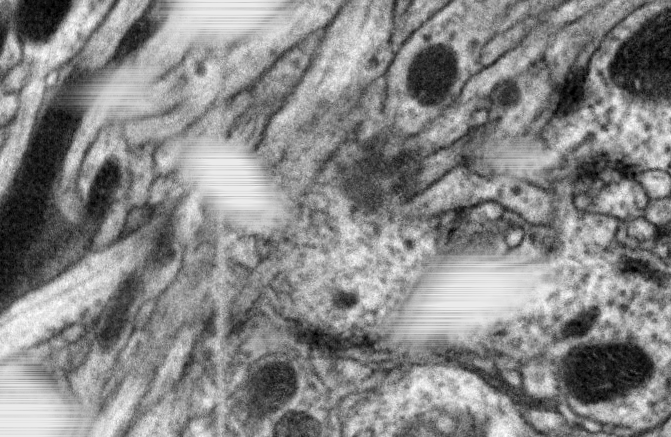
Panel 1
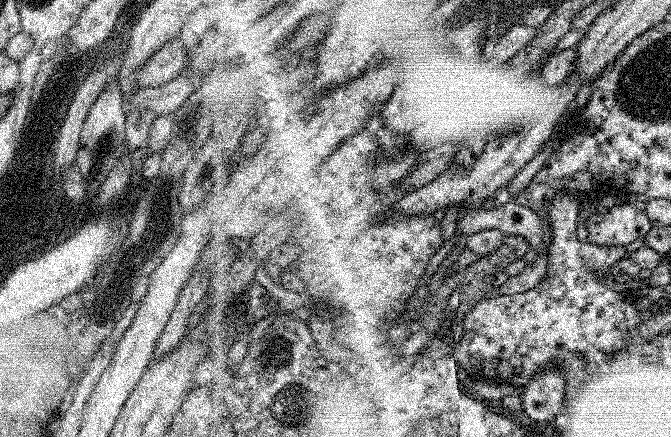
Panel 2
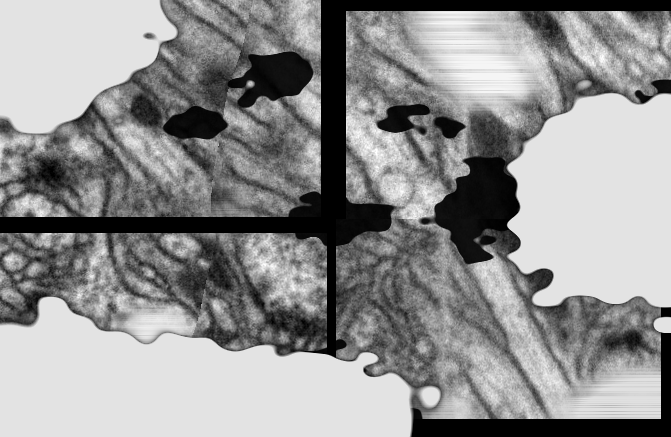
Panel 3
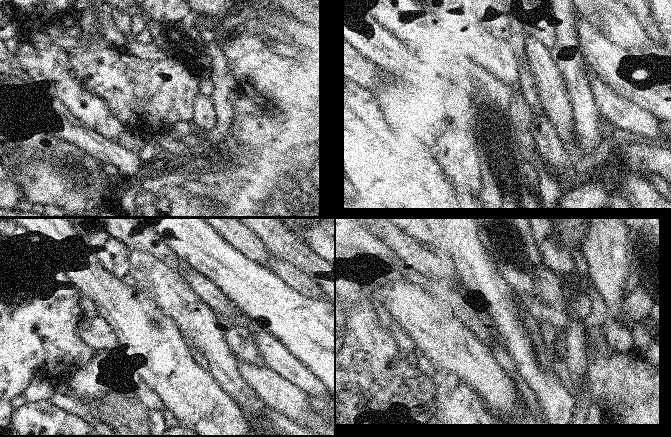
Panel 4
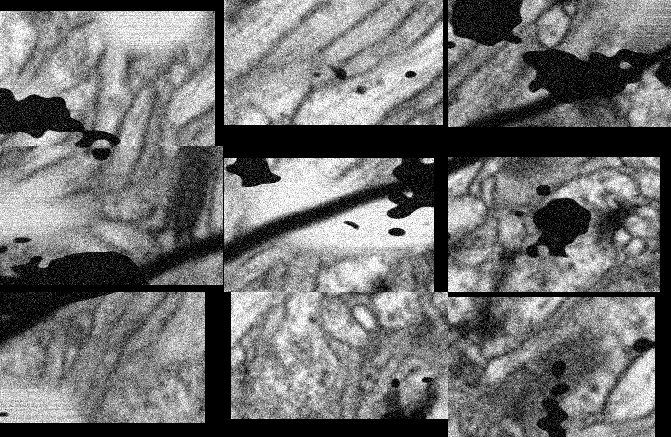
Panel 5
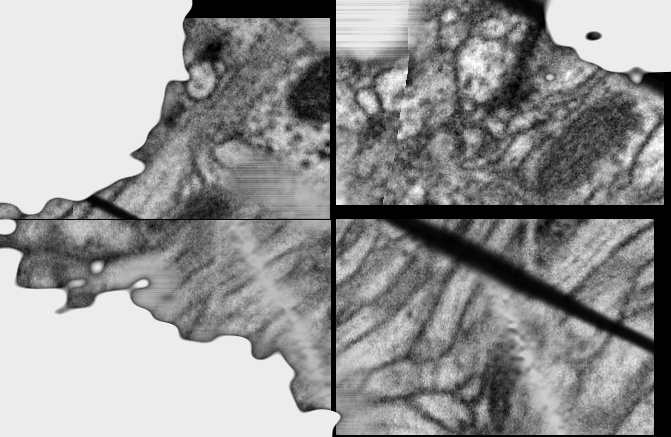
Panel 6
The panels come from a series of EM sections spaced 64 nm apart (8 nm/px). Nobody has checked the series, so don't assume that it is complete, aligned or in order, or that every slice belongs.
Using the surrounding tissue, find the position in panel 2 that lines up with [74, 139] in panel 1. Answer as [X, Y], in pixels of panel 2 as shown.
[72, 111]

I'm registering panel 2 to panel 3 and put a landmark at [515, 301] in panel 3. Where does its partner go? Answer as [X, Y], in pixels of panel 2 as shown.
[146, 309]

